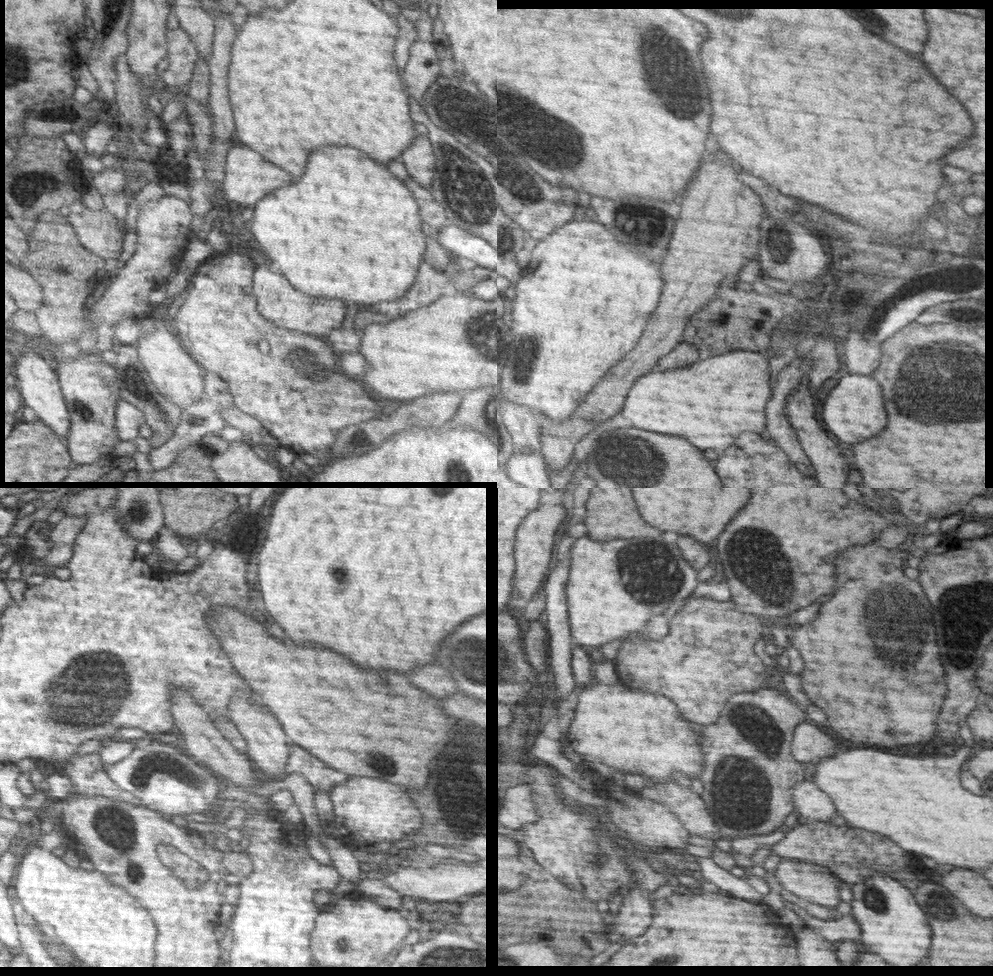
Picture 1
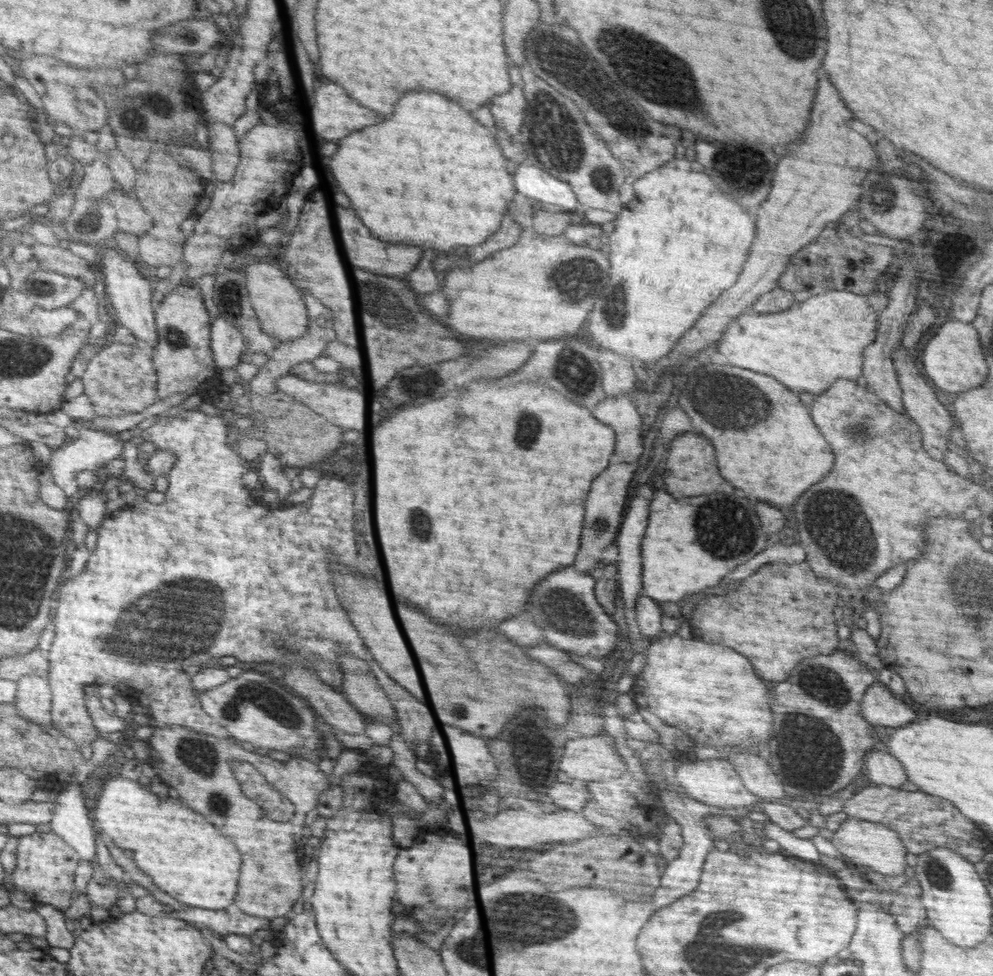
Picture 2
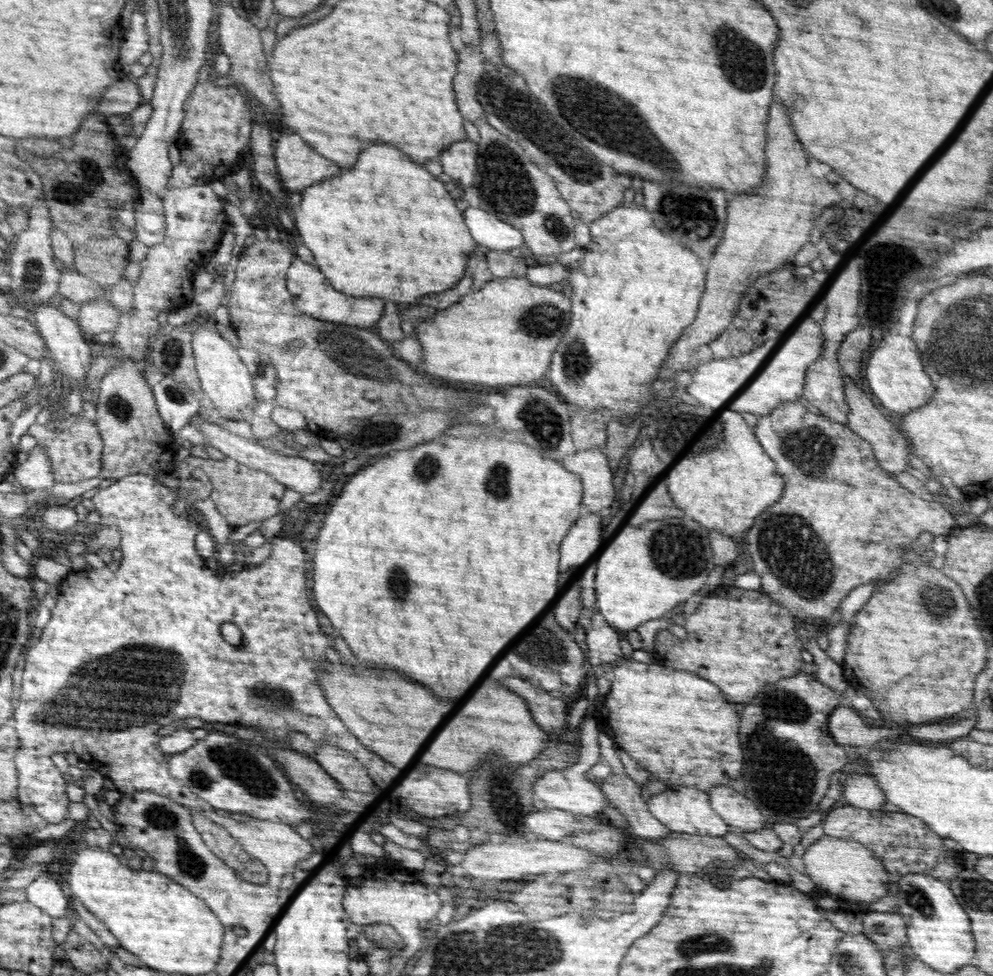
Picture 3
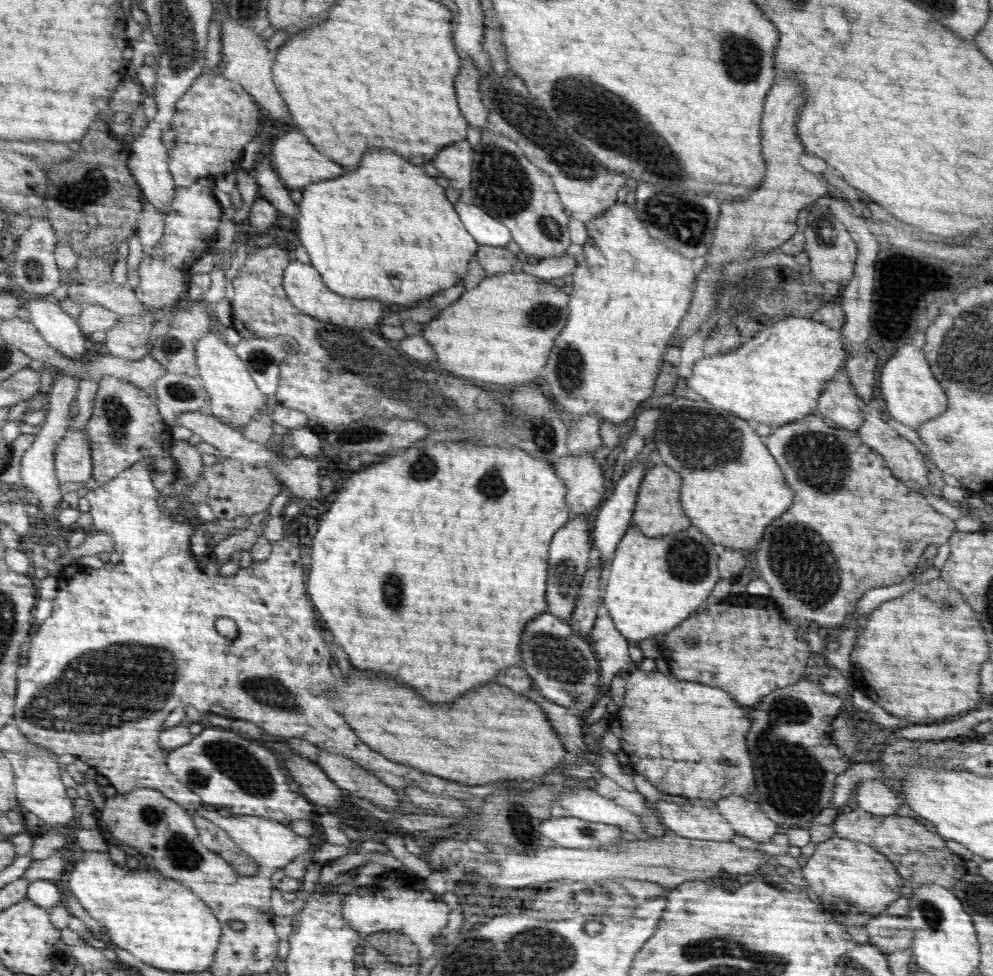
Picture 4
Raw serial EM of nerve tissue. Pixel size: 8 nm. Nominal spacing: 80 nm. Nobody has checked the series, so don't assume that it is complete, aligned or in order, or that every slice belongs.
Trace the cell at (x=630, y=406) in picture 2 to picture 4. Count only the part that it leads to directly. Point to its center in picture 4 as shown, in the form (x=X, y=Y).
(x=585, y=480)

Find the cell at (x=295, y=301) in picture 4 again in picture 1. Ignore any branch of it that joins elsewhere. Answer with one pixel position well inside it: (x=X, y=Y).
(x=279, y=303)

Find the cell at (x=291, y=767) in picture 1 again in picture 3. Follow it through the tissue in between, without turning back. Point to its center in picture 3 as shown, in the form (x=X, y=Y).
(x=99, y=684)

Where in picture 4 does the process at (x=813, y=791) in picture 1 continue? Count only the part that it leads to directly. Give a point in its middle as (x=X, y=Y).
(x=876, y=797)

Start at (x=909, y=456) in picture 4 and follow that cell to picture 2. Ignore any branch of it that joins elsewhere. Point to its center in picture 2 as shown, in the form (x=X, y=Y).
(x=921, y=404)

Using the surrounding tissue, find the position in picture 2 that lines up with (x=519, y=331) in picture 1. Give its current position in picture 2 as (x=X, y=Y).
(x=613, y=262)

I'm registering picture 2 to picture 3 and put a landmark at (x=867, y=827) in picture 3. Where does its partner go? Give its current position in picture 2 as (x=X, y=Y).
(x=897, y=808)

